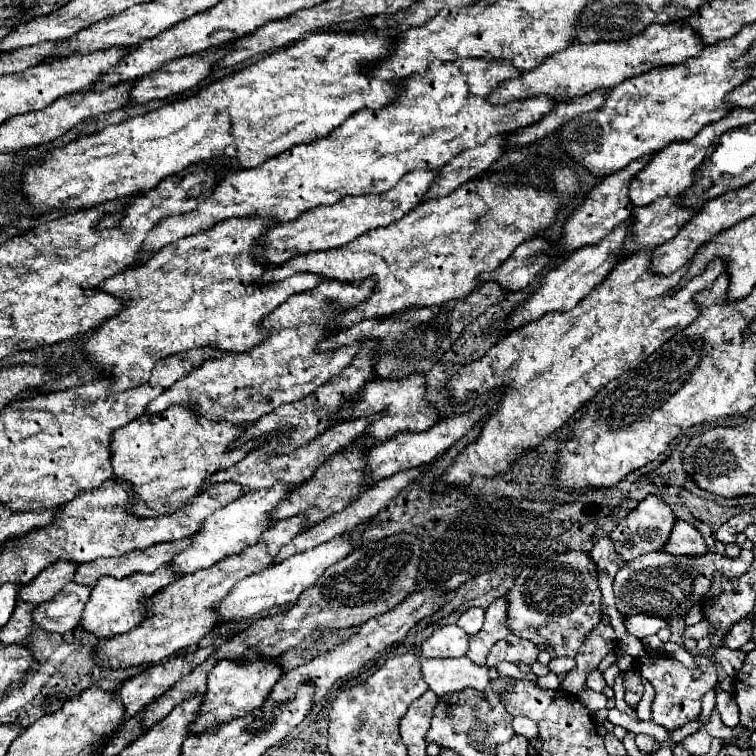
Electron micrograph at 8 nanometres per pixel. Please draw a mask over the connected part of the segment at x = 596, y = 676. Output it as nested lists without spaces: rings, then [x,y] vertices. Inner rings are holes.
[[[593,670],[593,674],[589,674],[589,678],[587,678],[587,688],[595,690],[595,692],[603,692],[603,688],[605,688],[605,678],[603,678],[603,674],[601,674],[599,670]]]

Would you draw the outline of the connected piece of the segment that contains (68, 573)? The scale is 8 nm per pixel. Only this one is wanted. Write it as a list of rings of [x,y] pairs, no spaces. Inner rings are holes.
[[[55,562],[53,566],[47,566],[45,570],[41,570],[41,574],[37,574],[37,578],[33,578],[33,582],[21,586],[19,600],[33,604],[51,600],[57,594],[57,590],[61,590],[67,582],[73,580],[75,570],[75,562]]]

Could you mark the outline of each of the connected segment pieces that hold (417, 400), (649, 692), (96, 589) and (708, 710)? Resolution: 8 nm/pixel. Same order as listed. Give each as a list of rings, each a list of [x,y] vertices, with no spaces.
[[[411,374],[409,378],[403,380],[373,380],[369,382],[369,386],[365,386],[365,394],[361,394],[361,402],[357,402],[357,406],[353,406],[353,410],[343,410],[341,412],[341,420],[349,420],[349,418],[357,418],[357,416],[371,416],[375,418],[369,428],[365,430],[365,434],[361,436],[363,446],[369,444],[369,440],[373,444],[385,442],[393,436],[397,436],[399,432],[423,432],[429,430],[431,426],[435,426],[437,422],[437,410],[423,398],[425,394],[425,382],[421,374]]]
[[[642,678],[645,694],[641,698],[641,702],[637,704],[637,716],[639,720],[651,720],[651,704],[653,704],[653,698],[655,698],[655,690],[649,686],[649,682]]]
[[[161,566],[161,570],[155,570],[153,574],[133,574],[129,578],[101,578],[101,582],[95,582],[91,588],[89,602],[85,604],[85,612],[81,618],[81,630],[89,632],[97,638],[113,638],[117,634],[129,632],[137,624],[141,624],[141,618],[145,618],[145,600],[147,596],[157,594],[161,588],[175,582],[179,574],[173,574],[167,566]]]
[[[719,683],[706,695],[704,696],[702,700],[702,710],[700,713],[700,722],[701,725],[705,725],[712,714],[713,708],[715,708],[715,699],[716,699],[716,689],[719,687]]]

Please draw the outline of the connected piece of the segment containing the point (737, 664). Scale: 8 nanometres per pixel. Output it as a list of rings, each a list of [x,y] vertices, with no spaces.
[[[721,646],[721,648],[719,648],[717,652],[715,652],[713,660],[715,660],[717,664],[719,664],[719,658],[721,658],[721,668],[725,670],[725,674],[734,677],[741,669],[741,666],[743,665],[743,662],[745,660],[745,656],[746,653],[740,649],[729,650],[729,648]]]

